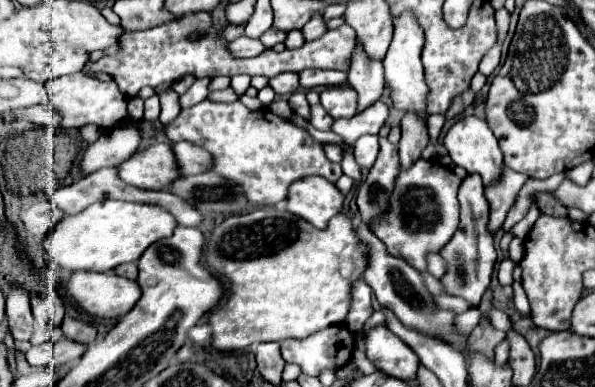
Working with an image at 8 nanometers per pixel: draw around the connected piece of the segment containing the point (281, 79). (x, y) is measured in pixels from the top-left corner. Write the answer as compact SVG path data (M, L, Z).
M280 73L268 83L276 95L288 95L298 91L298 73Z

